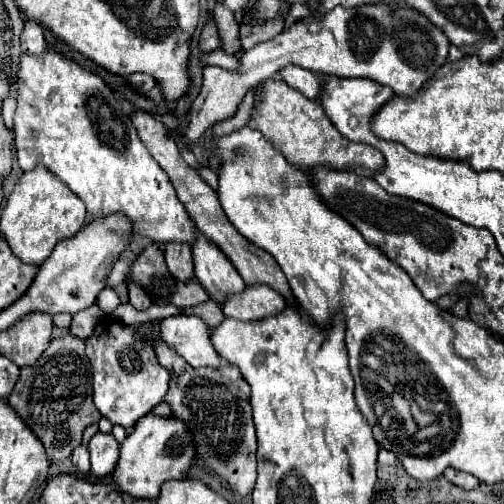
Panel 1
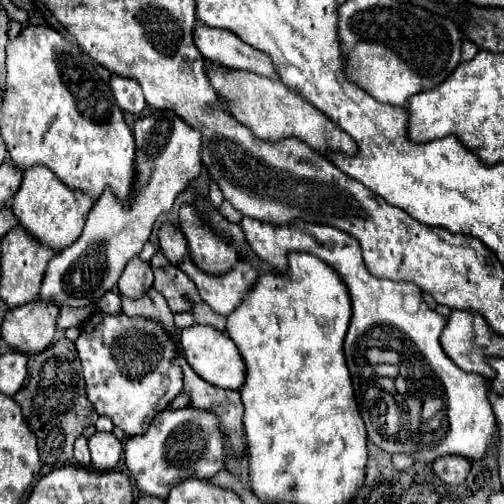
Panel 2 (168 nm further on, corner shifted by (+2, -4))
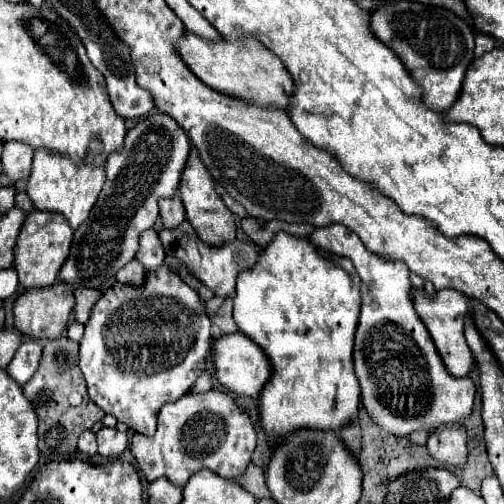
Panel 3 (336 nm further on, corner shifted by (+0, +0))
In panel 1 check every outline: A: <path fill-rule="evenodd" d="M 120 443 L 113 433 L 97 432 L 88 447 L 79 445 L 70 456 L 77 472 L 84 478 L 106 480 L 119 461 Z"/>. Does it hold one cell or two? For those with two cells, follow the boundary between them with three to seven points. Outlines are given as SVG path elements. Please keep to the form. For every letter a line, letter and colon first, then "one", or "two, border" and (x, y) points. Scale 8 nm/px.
A: two, border (88, 447), (89, 462), (89, 476)

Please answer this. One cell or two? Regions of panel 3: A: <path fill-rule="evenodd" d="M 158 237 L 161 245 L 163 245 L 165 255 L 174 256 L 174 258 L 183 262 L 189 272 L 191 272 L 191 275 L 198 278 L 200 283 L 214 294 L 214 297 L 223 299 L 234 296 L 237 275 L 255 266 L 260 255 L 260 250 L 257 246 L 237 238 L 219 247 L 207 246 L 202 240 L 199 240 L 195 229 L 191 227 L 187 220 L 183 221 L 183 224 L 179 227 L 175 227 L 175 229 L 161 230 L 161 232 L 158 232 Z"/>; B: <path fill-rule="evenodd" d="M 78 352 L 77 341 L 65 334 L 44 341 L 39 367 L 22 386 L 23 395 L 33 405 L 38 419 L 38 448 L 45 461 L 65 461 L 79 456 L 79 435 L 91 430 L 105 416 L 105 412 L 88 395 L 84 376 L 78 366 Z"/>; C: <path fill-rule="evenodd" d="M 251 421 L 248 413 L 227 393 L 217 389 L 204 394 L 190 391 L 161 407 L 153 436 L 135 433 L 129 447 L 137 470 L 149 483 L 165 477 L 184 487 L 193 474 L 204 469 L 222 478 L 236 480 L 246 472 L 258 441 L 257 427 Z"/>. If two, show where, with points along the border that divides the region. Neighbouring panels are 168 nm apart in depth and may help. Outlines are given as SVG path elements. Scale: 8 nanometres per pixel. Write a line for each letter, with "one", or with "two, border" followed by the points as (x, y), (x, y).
A: one
B: one
C: one

